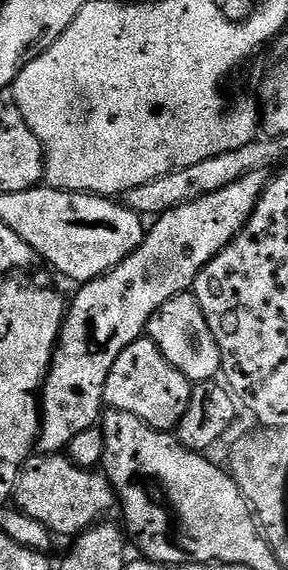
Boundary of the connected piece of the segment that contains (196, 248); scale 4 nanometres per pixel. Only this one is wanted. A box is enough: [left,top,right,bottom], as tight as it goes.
[37,169,268,454]

